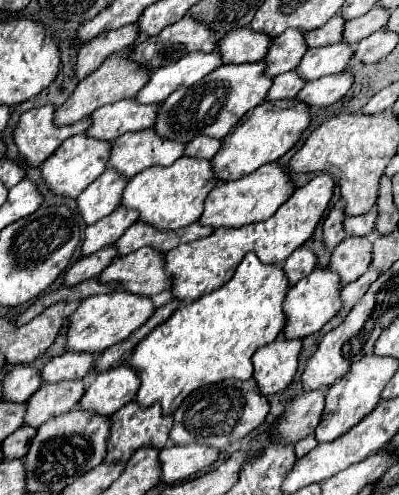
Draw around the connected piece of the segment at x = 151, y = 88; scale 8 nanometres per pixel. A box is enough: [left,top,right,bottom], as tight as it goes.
[135,53,221,105]

